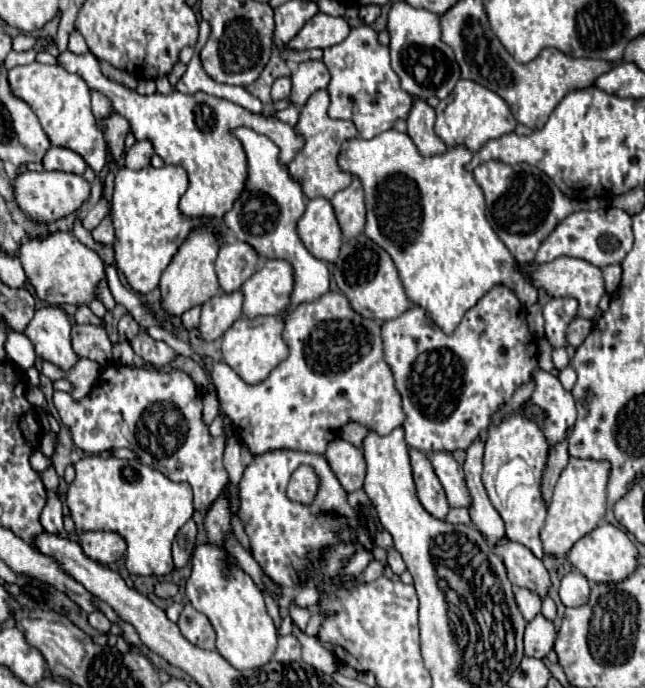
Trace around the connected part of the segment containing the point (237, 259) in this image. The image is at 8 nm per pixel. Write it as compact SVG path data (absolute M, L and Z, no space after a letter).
M226 242L220 246L216 258L216 274L220 280L220 288L224 292L234 292L242 286L242 270L244 282L260 268L258 252L244 242Z

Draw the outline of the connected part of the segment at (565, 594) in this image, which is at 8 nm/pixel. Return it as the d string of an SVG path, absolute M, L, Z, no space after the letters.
M568 572L560 580L560 600L564 606L582 606L588 602L590 596L590 584L584 574L580 572Z

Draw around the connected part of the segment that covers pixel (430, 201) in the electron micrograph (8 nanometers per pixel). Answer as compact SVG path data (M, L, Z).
M394 128L370 140L364 140L360 136L350 138L342 144L338 156L340 168L358 176L364 186L368 204L364 234L390 254L408 298L428 310L432 320L446 334L452 334L464 318L466 310L470 310L480 300L480 296L484 296L484 292L488 292L496 284L512 288L524 306L532 306L538 300L538 290L518 270L514 256L508 252L504 242L496 236L486 220L484 192L480 192L480 186L476 184L472 172L464 168L470 158L470 150L462 144L448 146L448 150L442 154L422 156L412 138Z

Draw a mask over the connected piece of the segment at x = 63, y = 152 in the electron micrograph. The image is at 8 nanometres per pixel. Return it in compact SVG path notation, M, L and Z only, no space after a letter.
M52 146L44 158L42 158L44 170L62 170L62 172L74 172L74 174L84 174L86 162L82 160L80 154L72 152L70 148L60 148Z

